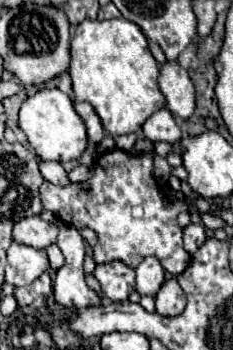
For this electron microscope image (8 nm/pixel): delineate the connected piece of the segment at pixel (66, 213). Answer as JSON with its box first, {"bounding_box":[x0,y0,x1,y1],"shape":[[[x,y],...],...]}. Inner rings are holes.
{"bounding_box":[39,150,197,276],"shape":[[[121,150],[105,152],[97,158],[93,166],[93,176],[85,182],[69,182],[65,186],[43,182],[39,186],[41,204],[45,210],[57,214],[65,224],[81,228],[91,228],[97,234],[97,248],[93,248],[93,258],[97,264],[109,260],[121,260],[133,268],[145,258],[155,256],[161,266],[179,276],[191,256],[183,248],[181,228],[177,224],[179,212],[197,212],[179,200],[165,200],[153,178],[153,156],[151,154],[127,154]]]}

